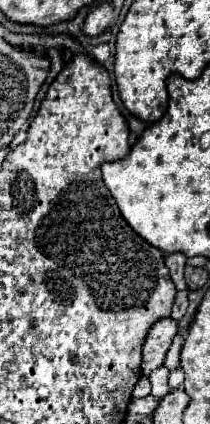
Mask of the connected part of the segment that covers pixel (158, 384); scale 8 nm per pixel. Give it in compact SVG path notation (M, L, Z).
M166 366L154 370L148 378L150 378L150 384L152 384L152 396L156 400L160 400L162 396L166 396L170 392L168 388L168 376L170 376L170 370Z

